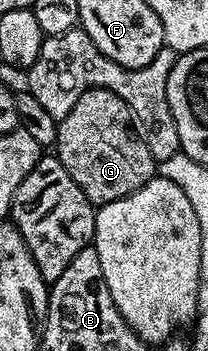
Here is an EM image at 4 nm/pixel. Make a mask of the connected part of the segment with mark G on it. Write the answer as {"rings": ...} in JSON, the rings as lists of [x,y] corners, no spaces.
{"rings":[[[105,88],[86,90],[86,94],[74,102],[74,110],[59,120],[54,152],[93,206],[134,194],[158,172],[157,161],[153,160],[146,142],[134,127],[132,111],[118,94]]]}

